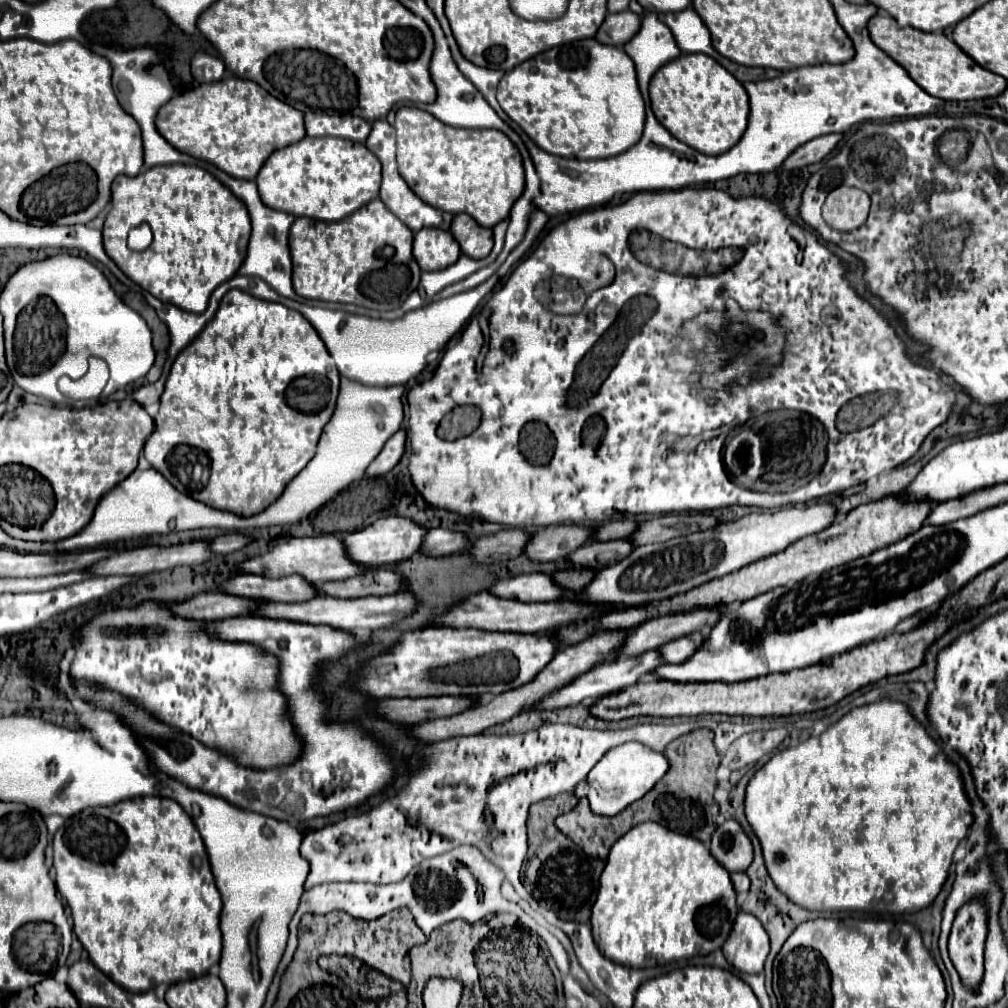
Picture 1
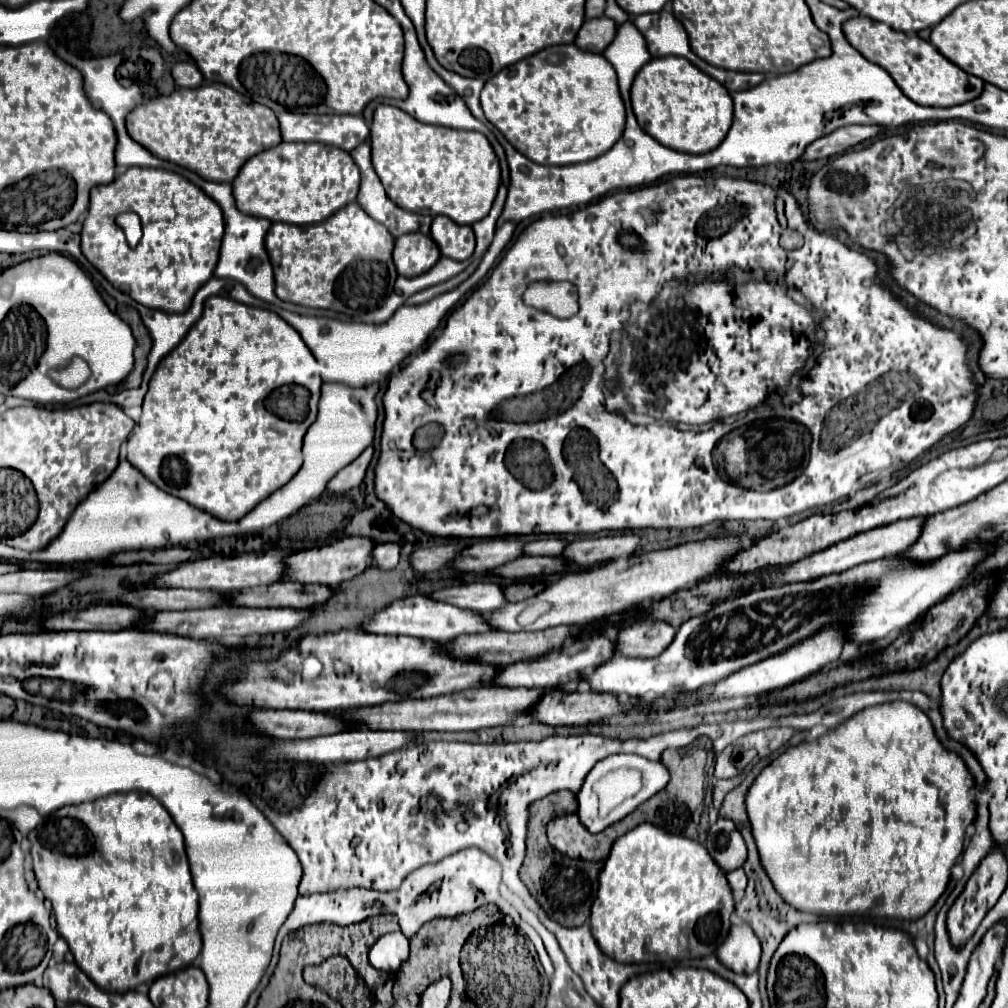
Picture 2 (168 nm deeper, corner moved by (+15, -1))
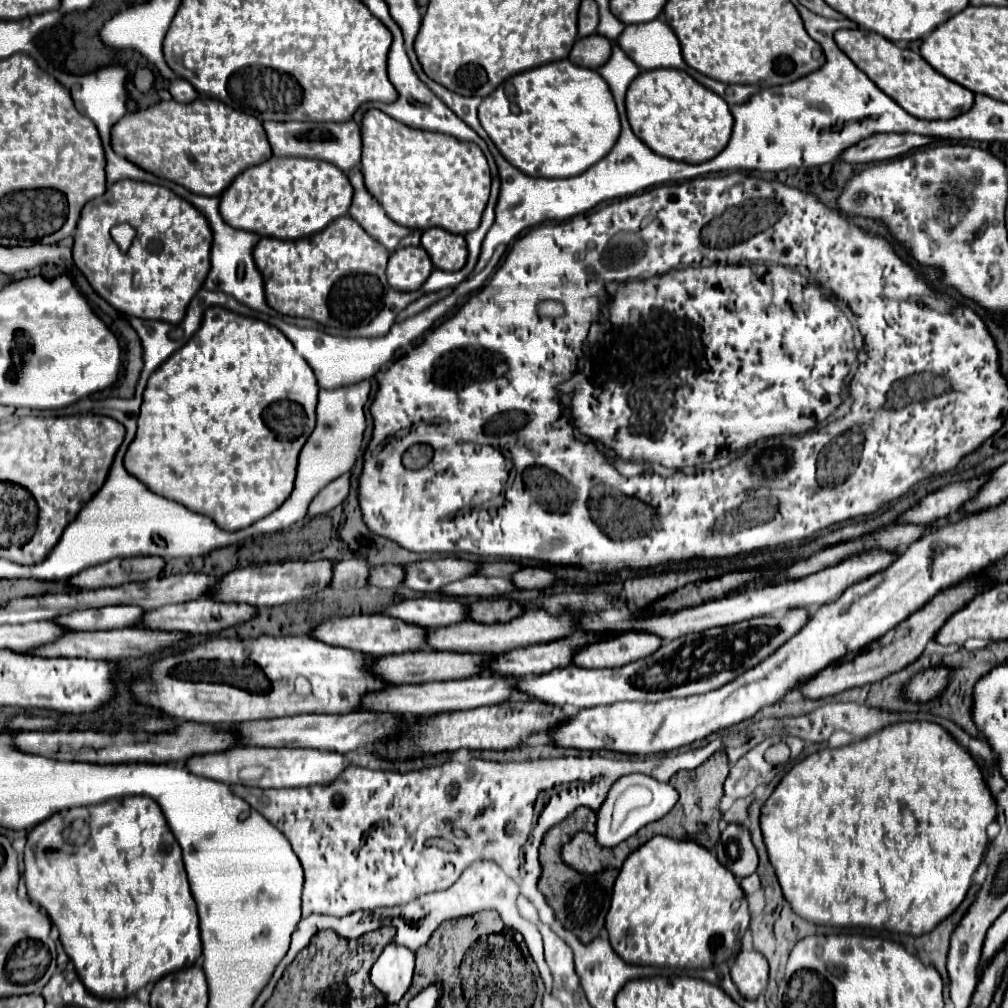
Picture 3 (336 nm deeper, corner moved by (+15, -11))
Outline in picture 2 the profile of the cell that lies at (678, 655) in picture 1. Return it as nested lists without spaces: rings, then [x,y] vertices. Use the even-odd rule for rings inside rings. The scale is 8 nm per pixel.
[[[634,622],[618,632],[616,650],[630,658],[660,656],[672,644],[676,628],[664,622]]]

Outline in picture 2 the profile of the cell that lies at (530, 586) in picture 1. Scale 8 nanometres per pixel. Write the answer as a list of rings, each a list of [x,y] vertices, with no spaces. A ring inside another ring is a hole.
[[[472,582],[472,584],[448,586],[448,588],[436,590],[432,598],[444,600],[448,604],[456,604],[458,608],[480,612],[482,616],[492,614],[494,610],[506,604],[504,588],[496,582]]]

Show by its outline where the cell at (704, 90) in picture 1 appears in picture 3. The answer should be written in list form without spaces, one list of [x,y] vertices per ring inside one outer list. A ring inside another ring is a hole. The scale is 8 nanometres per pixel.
[[[684,70],[640,72],[628,88],[626,112],[632,132],[650,150],[688,164],[700,164],[720,154],[730,140],[734,124],[728,104]]]

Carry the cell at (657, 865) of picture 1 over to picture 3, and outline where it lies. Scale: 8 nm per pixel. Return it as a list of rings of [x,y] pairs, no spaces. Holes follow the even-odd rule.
[[[656,836],[626,858],[612,894],[612,912],[606,916],[606,930],[612,948],[630,964],[658,968],[708,968],[726,962],[738,942],[748,902],[740,882],[726,870],[714,854],[692,840],[672,840]]]

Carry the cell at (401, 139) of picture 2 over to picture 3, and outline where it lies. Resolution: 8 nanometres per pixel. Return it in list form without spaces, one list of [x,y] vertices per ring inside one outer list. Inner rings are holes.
[[[376,108],[364,114],[360,130],[364,184],[392,222],[418,230],[438,226],[450,234],[468,234],[480,226],[492,180],[488,162],[474,142],[408,128]],[[468,194],[472,194],[472,206],[466,202]]]

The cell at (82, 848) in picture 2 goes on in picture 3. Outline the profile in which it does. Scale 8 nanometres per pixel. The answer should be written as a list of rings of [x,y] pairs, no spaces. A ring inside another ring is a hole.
[[[126,796],[126,798],[116,798],[116,800],[108,800],[108,802],[94,804],[94,806],[68,808],[64,812],[56,812],[52,818],[34,826],[28,832],[28,842],[24,848],[24,882],[28,888],[28,896],[34,902],[38,902],[48,912],[52,922],[58,926],[62,948],[68,954],[68,958],[72,960],[76,972],[80,974],[80,980],[84,982],[84,986],[88,986],[88,990],[92,990],[92,994],[96,994],[100,998],[114,998],[116,1000],[116,998],[126,998],[128,994],[134,996],[148,982],[156,982],[170,972],[192,966],[202,954],[198,912],[196,912],[196,902],[190,894],[186,870],[182,864],[180,844],[176,842],[160,806],[148,796]]]

